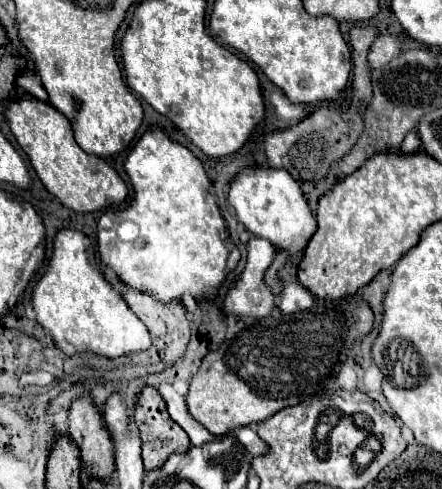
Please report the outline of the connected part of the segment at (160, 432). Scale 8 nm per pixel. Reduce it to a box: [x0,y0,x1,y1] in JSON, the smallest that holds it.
[135,387,191,471]

